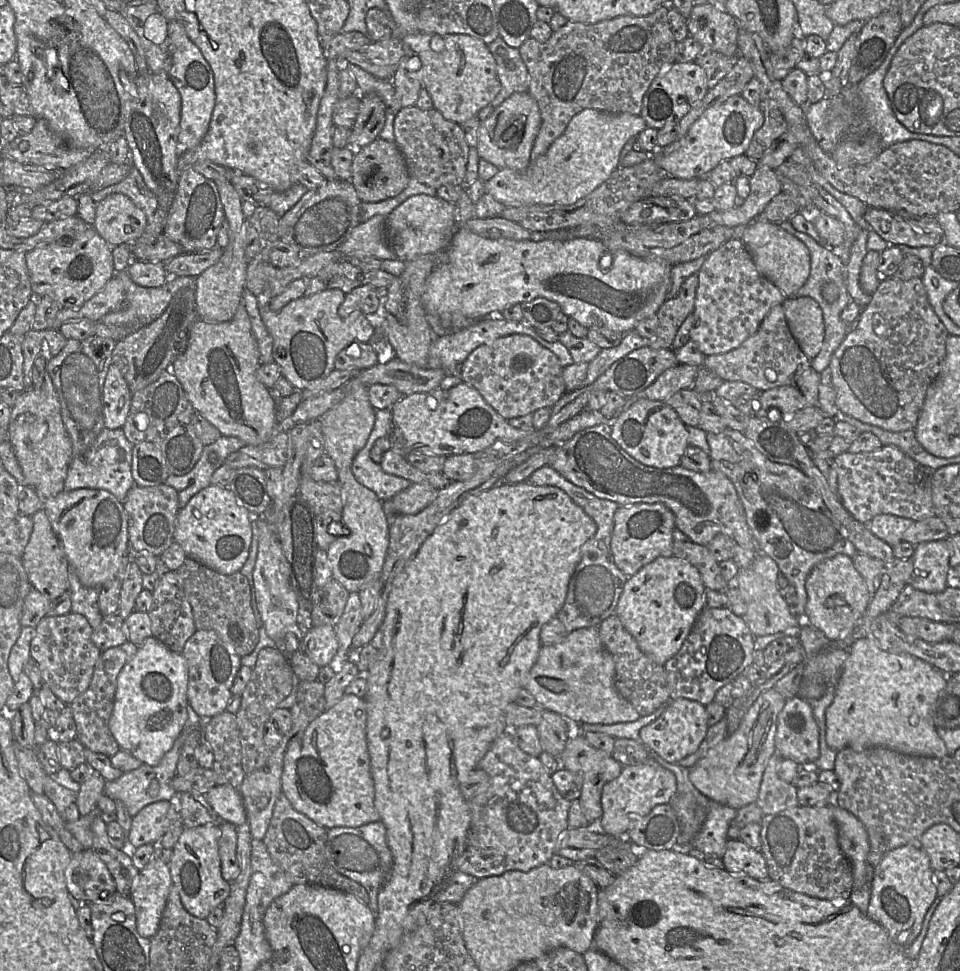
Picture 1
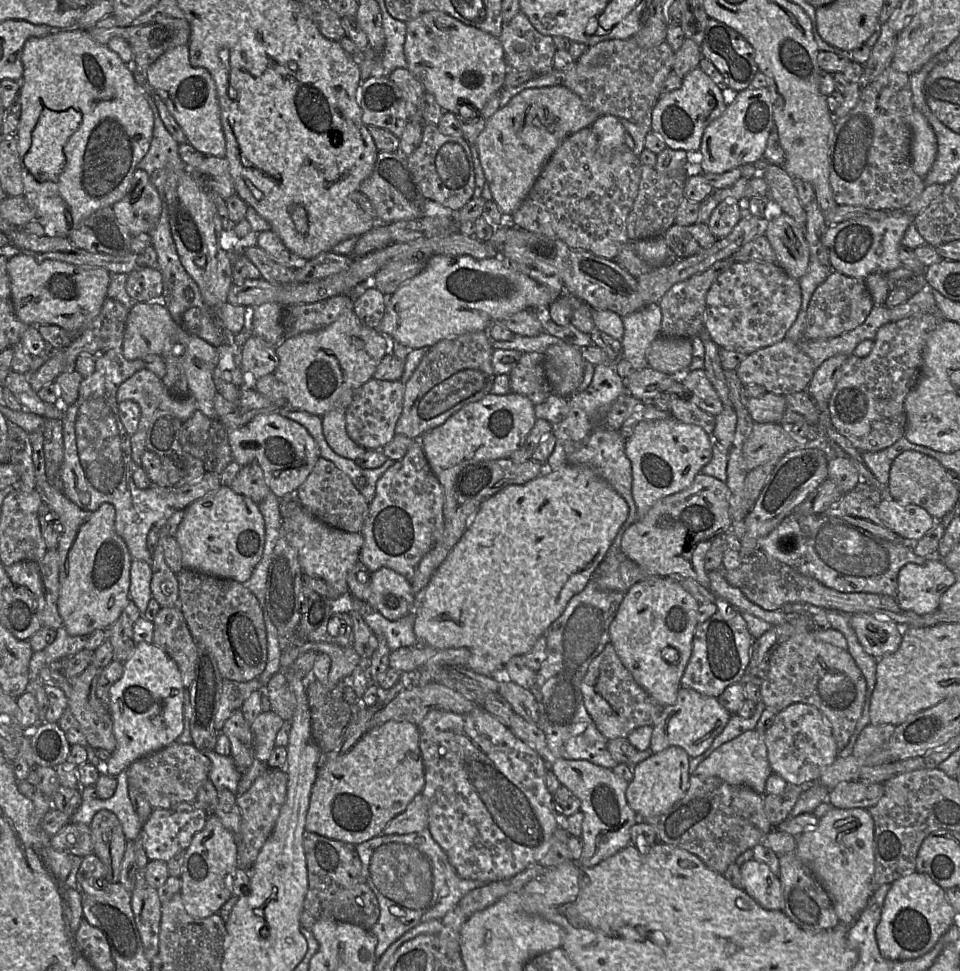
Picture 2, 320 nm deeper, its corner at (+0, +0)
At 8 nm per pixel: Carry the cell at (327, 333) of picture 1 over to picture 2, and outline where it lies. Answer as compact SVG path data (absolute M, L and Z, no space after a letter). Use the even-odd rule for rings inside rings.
M353 310L341 314L336 321L317 331L306 332L286 337L275 346L279 365L274 371L276 378L285 385L287 406L322 417L334 408L347 409L353 396L363 384L373 378L374 372L387 354L387 337L360 322ZM358 337L364 341L364 349L358 350L351 344L351 338Z

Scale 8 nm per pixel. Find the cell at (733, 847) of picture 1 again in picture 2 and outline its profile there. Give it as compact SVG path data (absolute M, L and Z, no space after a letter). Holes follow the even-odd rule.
M748 860L740 866L744 891L768 910L784 908L782 886L779 878L763 862Z

